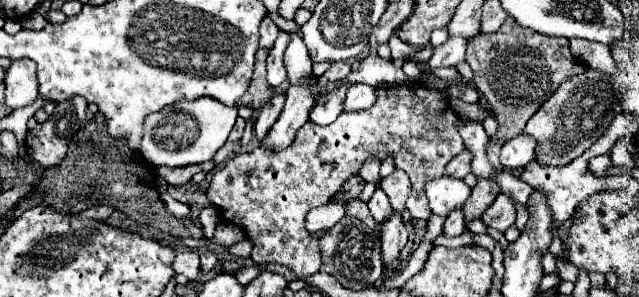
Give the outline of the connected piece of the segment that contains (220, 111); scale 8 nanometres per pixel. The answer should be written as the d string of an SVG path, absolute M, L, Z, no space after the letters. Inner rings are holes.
M201 97L197 101L179 101L145 119L145 135L141 141L143 157L153 165L185 167L213 159L219 147L227 141L237 119L235 107L225 107L219 101Z

